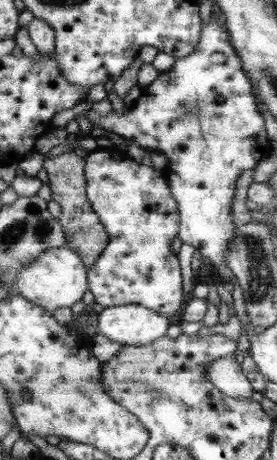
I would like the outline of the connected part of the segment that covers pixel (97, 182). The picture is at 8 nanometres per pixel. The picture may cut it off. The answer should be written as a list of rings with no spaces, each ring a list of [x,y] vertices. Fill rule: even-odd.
[[[98,148],[95,151],[88,152],[85,158],[84,177],[88,182],[88,200],[92,204],[93,211],[100,216],[100,222],[104,224],[105,231],[108,232],[110,241],[105,248],[104,253],[97,259],[97,262],[88,270],[88,289],[93,293],[95,302],[101,304],[104,308],[112,306],[123,306],[137,304],[148,307],[149,310],[158,311],[165,318],[169,319],[169,316],[177,314],[177,310],[181,307],[183,302],[183,284],[181,284],[181,268],[179,268],[179,262],[171,250],[171,242],[177,238],[177,234],[180,231],[180,212],[179,204],[177,200],[172,196],[171,184],[168,183],[168,179],[165,176],[165,169],[155,169],[153,164],[145,166],[135,162],[129,157],[124,150],[117,150],[116,148]]]

